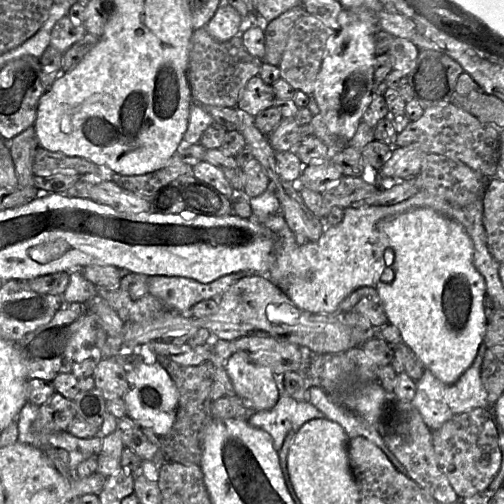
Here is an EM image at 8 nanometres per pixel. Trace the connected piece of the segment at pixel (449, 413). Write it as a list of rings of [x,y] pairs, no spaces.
[[[482,342],[472,365],[453,384],[441,382],[430,370],[424,369],[424,374],[416,382],[416,393],[410,402],[418,410],[424,423],[431,431],[439,429],[445,422],[449,421],[454,416],[474,408],[492,410],[494,404],[489,402],[480,377],[481,365],[486,350],[487,347]]]

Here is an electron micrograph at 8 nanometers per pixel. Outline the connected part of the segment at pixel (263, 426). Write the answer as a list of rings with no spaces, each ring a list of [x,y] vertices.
[[[282,375],[278,376],[280,397],[270,409],[254,412],[247,420],[253,427],[267,432],[273,441],[275,450],[279,451],[285,437],[312,419],[323,419],[325,415],[310,402],[297,401],[291,397],[282,382]]]

